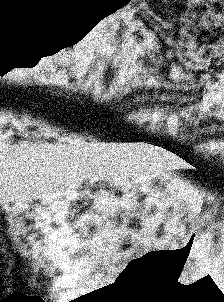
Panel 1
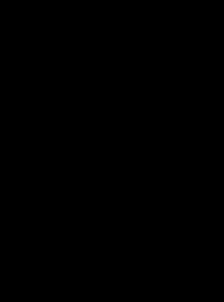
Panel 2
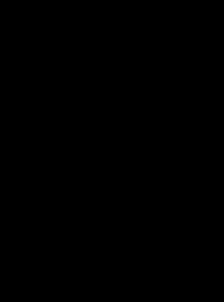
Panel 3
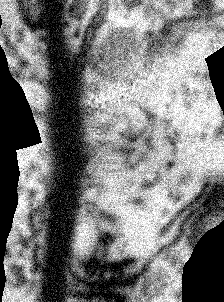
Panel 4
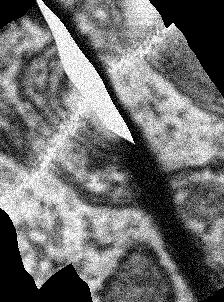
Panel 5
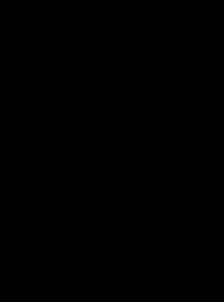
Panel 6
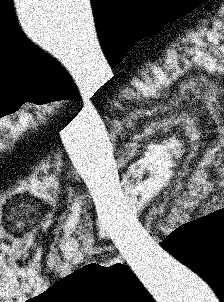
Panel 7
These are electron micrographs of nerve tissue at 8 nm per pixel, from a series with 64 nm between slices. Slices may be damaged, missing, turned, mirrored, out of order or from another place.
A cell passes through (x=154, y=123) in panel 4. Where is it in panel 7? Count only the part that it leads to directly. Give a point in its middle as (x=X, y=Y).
(x=143, y=177)

